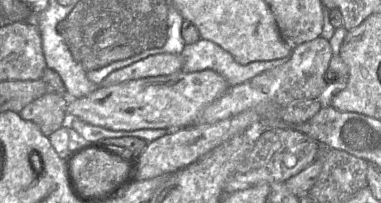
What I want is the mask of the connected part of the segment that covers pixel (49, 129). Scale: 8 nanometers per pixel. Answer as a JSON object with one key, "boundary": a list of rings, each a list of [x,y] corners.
{"boundary":[[[46,93],[25,106],[19,115],[36,124],[47,138],[67,124],[67,95]]]}

